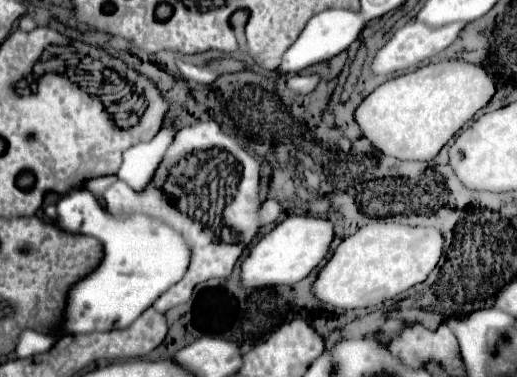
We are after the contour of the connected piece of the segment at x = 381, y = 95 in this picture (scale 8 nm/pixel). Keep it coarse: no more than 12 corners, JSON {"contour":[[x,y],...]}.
{"contour":[[441,61],[355,111],[377,151],[431,161],[497,87]]}

